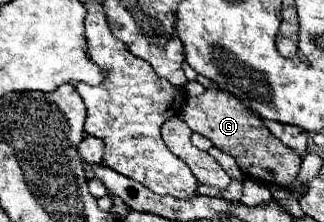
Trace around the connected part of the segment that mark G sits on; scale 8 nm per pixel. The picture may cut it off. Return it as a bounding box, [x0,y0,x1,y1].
[181,89,301,185]

